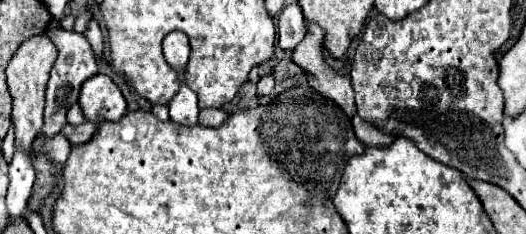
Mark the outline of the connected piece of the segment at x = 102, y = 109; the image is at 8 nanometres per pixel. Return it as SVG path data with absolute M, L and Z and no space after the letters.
M93 75L81 85L81 109L89 121L119 121L127 113L121 89L109 75Z

